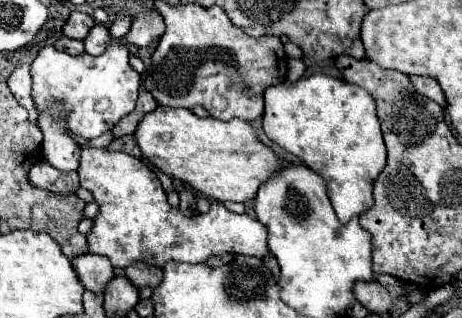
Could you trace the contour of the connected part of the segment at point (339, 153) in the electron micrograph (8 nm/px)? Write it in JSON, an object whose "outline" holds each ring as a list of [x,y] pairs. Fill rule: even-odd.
{"outline":[[[323,73],[295,83],[283,81],[265,91],[263,131],[325,179],[339,221],[349,221],[373,205],[371,185],[385,167],[385,143],[375,99],[365,89]]]}

